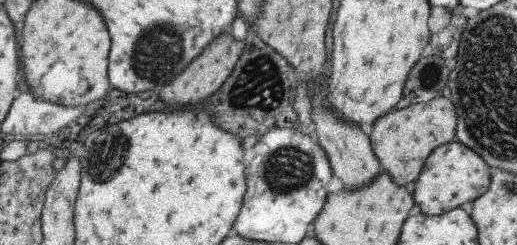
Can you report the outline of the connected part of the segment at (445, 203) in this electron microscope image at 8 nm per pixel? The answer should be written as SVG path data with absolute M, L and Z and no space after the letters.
M450 142L437 146L435 154L431 154L431 162L427 162L427 170L423 170L423 178L419 178L419 186L415 186L413 191L415 205L421 214L440 215L465 202L472 202L489 186L488 168L483 159L463 143Z

